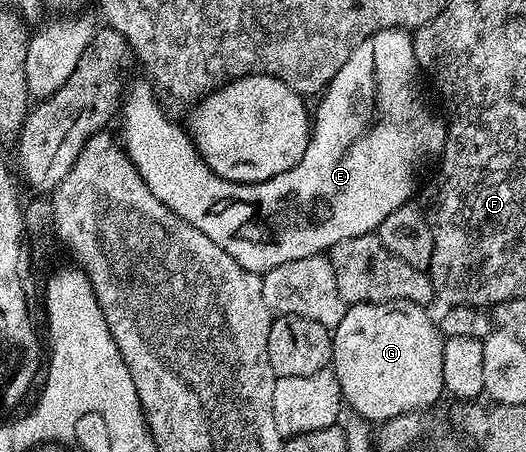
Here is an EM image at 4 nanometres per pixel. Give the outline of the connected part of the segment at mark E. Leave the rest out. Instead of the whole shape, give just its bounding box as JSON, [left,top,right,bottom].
[119,27,447,273]

